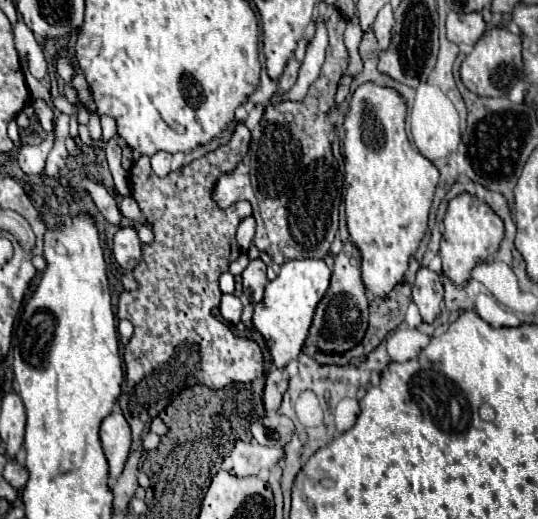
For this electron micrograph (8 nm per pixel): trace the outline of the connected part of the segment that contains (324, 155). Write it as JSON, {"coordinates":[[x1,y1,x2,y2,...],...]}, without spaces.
{"coordinates":[[328,17,328,37,330,45,326,49,326,61,322,65,322,73,318,79,310,85,308,95,300,103,278,103,266,107,266,113,262,121,254,127,252,131,252,141,246,157,236,165,232,173,222,173,212,189,212,199,218,207,226,209,234,205,236,201,250,201,254,209,254,219,256,219,256,233,254,233,254,245,258,251,264,251,272,257,274,263,282,265,288,259,324,259,334,235,338,233,338,205,340,205,340,189,342,189,342,175,338,171,338,161,332,155,330,139,328,135,332,133,332,123,328,119,328,111,334,107,334,93,336,93,336,83,344,75,348,67,348,53,342,41,344,29,346,29,346,19,344,17]]}

